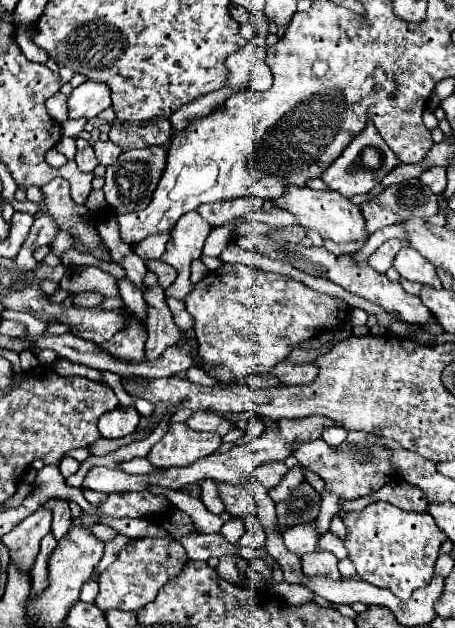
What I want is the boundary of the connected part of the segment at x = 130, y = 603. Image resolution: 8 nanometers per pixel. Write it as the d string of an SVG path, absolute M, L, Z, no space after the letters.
M170 535L166 537L142 537L142 539L132 539L126 543L126 547L118 553L118 559L96 577L100 585L100 593L96 597L96 607L106 611L106 609L120 609L120 611L138 611L154 597L158 591L170 581L176 579L184 565L188 563L188 555L184 547L172 539Z

